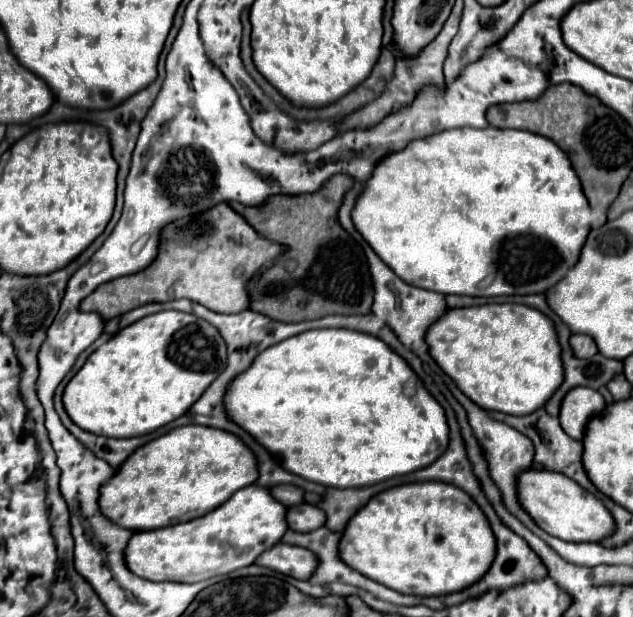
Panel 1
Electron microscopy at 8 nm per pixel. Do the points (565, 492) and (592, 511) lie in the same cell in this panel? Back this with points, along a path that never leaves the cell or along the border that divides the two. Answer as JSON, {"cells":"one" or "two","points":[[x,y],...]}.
{"cells":"one","points":[[575,508]]}

